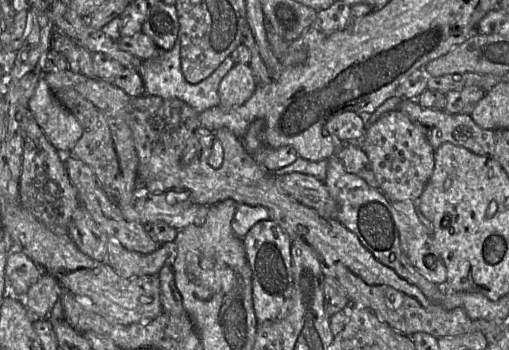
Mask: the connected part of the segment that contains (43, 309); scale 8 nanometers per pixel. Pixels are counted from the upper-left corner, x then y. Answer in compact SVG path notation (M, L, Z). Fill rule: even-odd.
M42 272L39 279L30 286L24 296L24 304L34 319L46 319L60 298L61 285L47 272Z

